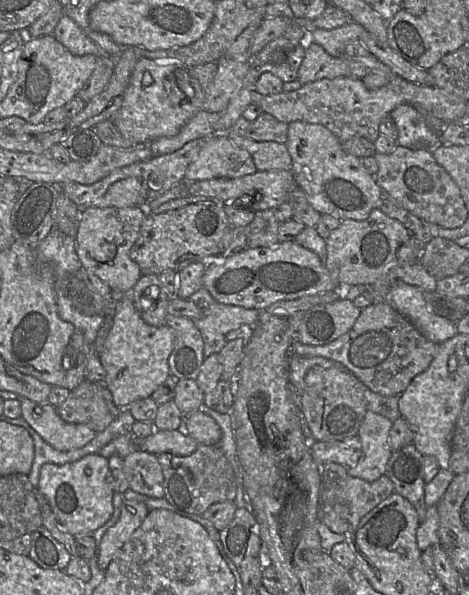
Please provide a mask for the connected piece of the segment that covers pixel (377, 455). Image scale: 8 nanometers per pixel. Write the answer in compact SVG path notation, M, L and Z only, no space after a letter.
M367 410L357 436L362 445L358 463L347 469L348 473L367 482L374 482L385 474L392 449L389 443L392 422Z

